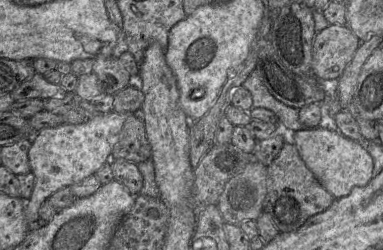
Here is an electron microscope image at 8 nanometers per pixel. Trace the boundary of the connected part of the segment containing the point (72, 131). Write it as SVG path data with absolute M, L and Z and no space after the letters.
M113 110L94 116L81 124L63 123L57 127L44 128L32 138L28 138L32 142L28 152L29 165L36 178L32 195L24 208L30 230L36 229L39 220L38 210L46 199L59 189L70 187L95 174L110 161L115 138L132 115L134 114Z

